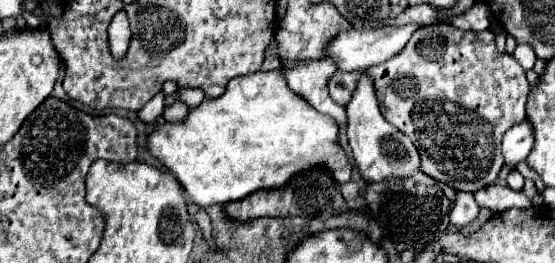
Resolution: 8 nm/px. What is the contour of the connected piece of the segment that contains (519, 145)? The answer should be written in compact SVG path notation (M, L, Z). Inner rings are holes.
M523 120L515 126L509 128L509 132L505 132L503 136L503 158L505 164L519 164L521 160L525 160L533 148L533 126L529 124L529 120Z

